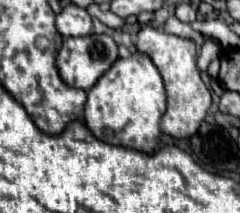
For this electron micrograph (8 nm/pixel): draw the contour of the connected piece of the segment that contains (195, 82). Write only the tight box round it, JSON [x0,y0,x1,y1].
[136,25,210,137]

